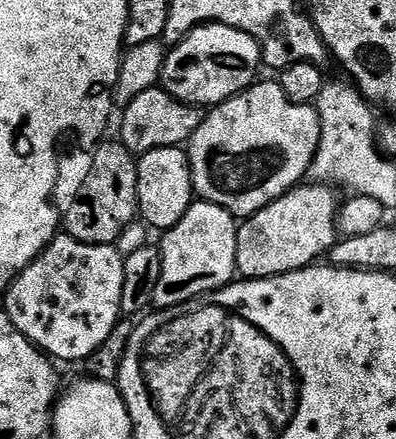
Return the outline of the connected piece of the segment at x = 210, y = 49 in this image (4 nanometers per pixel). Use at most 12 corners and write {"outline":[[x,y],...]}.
{"outline":[[221,22],[166,54],[159,86],[202,109],[252,87],[261,44]]}

